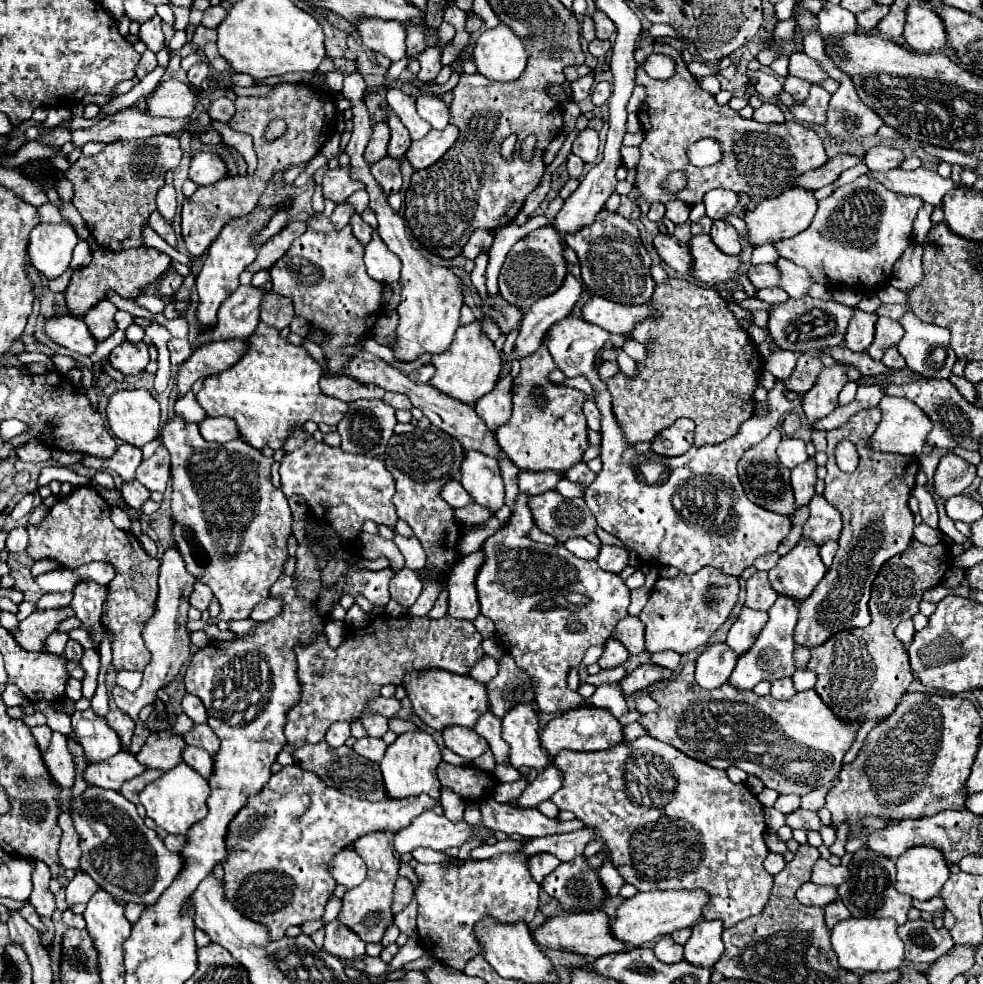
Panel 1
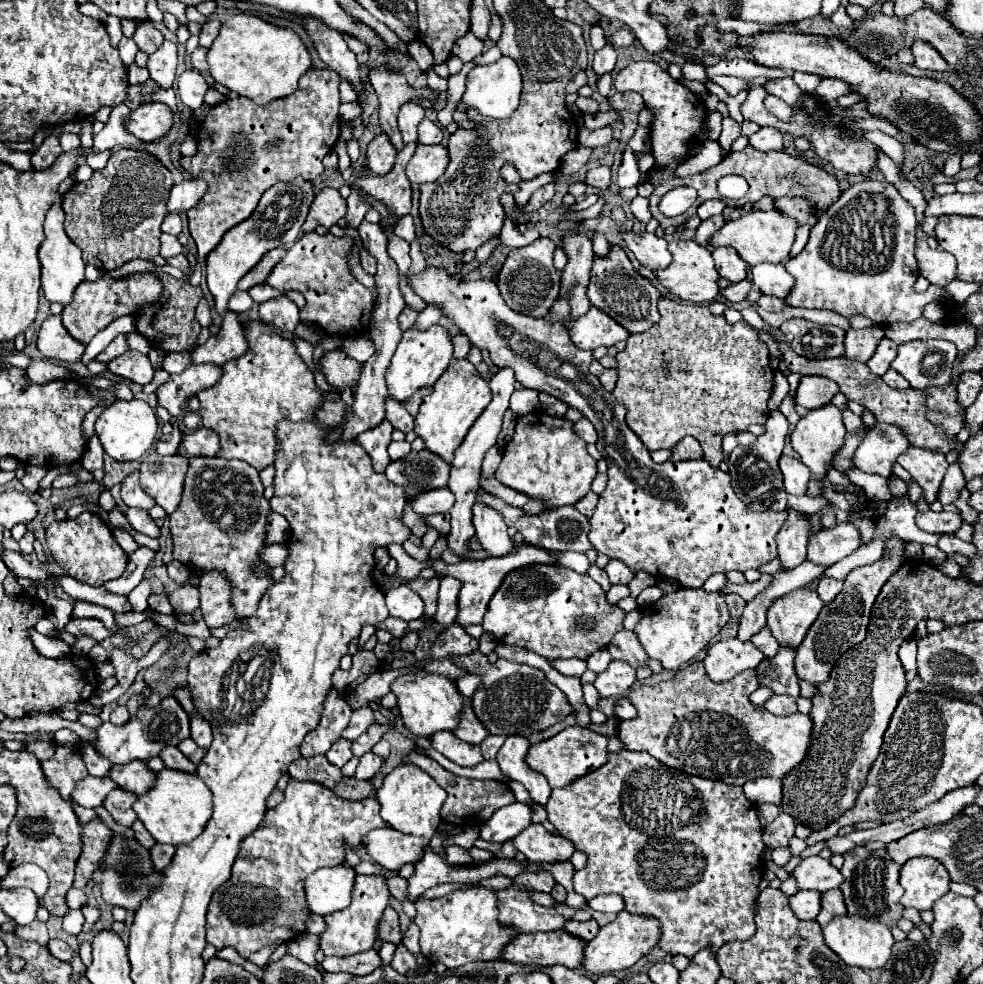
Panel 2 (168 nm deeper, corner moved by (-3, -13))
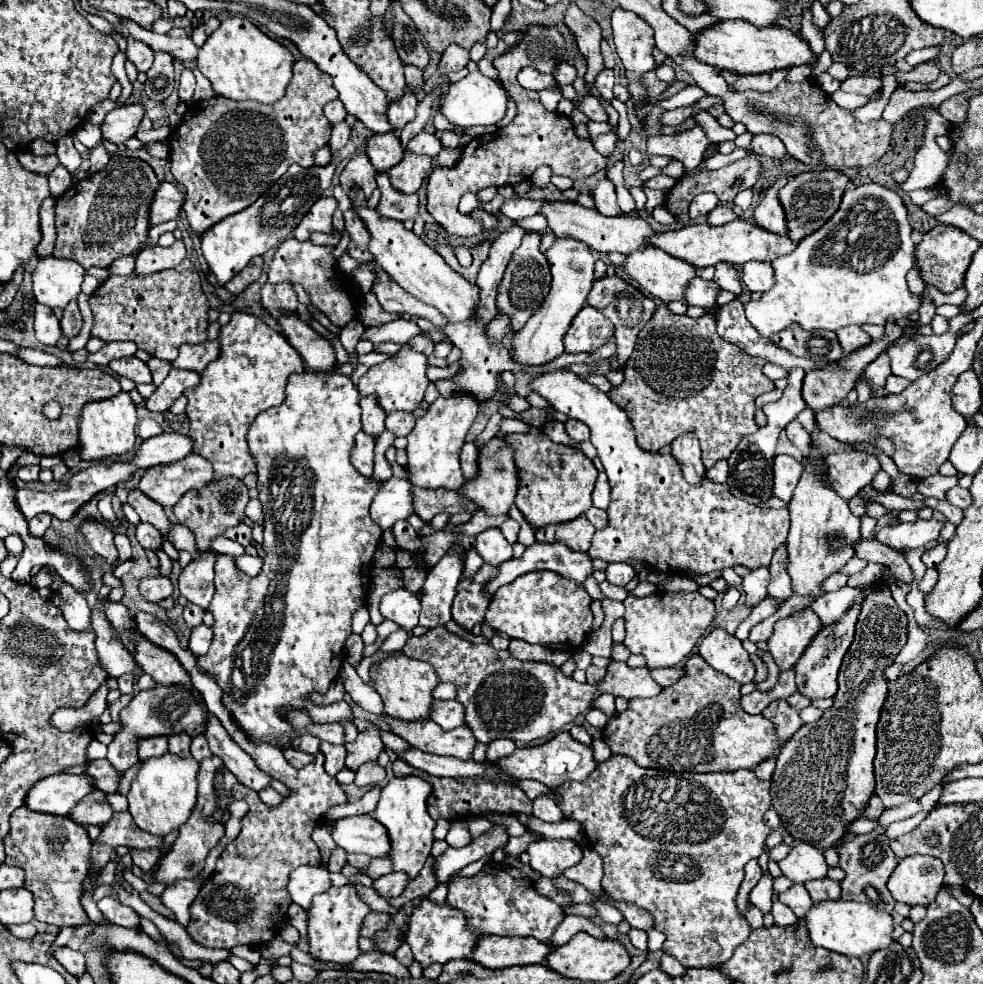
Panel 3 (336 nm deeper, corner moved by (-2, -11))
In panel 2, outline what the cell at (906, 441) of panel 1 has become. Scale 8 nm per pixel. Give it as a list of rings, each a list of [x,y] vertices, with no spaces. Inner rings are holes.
[[[879,422],[859,444],[853,460],[863,472],[889,478],[893,474],[893,464],[905,450],[909,450],[909,446],[911,442],[903,428]]]

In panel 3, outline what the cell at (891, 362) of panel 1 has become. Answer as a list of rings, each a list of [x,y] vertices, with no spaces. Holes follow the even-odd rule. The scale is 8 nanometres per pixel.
[[[888,376],[888,382],[886,382],[886,392],[890,394],[900,394],[904,388],[908,388],[912,382],[906,380],[906,378],[900,378],[900,376]]]

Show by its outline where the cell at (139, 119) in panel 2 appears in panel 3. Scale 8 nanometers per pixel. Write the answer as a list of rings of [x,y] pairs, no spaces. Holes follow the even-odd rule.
[[[124,104],[124,106],[108,112],[104,122],[100,124],[102,138],[120,146],[122,142],[126,142],[128,138],[132,138],[136,134],[142,116],[144,116],[142,104]]]

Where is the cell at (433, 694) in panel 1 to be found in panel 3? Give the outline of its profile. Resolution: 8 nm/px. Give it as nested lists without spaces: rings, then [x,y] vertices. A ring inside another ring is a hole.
[[[404,654],[388,656],[370,666],[370,684],[384,702],[384,714],[400,720],[424,720],[432,706],[432,688],[438,684],[436,672],[428,662],[408,658]]]

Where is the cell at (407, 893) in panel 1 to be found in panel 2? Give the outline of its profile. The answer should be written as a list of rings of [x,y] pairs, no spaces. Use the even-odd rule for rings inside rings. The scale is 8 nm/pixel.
[[[387,906],[381,918],[381,932],[377,934],[383,942],[393,942],[399,944],[401,942],[401,930],[399,930],[399,914],[395,908]]]

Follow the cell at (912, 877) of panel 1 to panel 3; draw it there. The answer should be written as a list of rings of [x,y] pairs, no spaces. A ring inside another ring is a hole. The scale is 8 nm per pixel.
[[[908,856],[898,862],[892,876],[888,878],[888,890],[894,900],[910,906],[928,906],[942,888],[944,866],[934,856]]]

